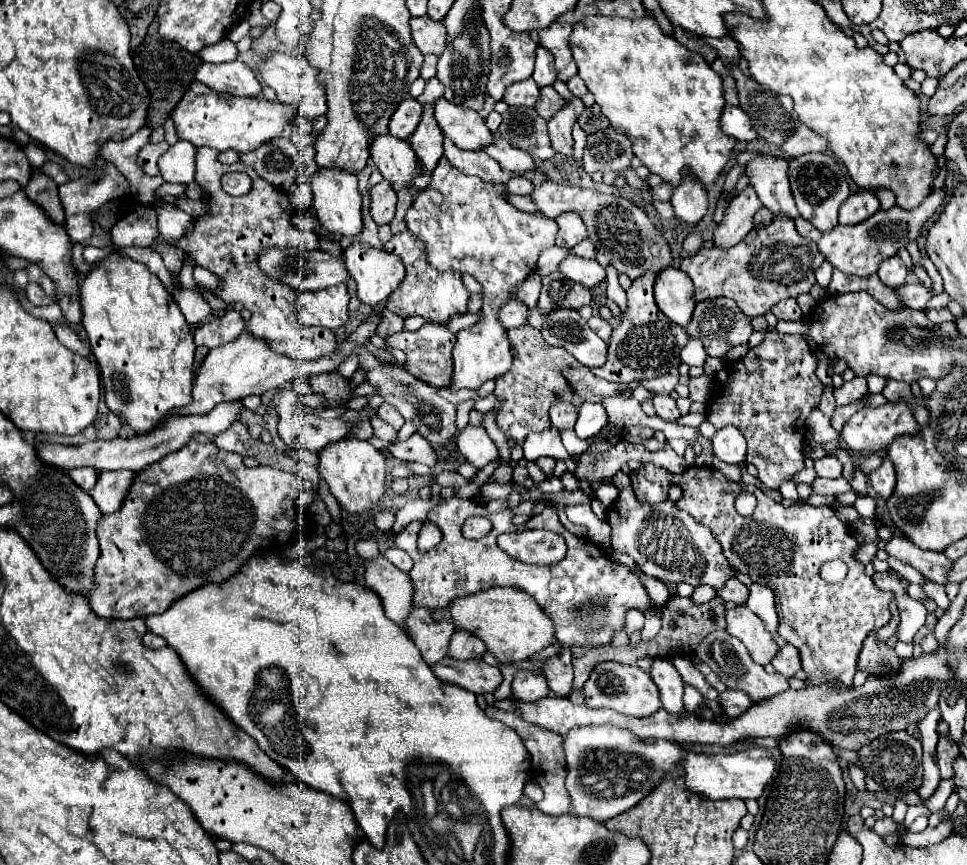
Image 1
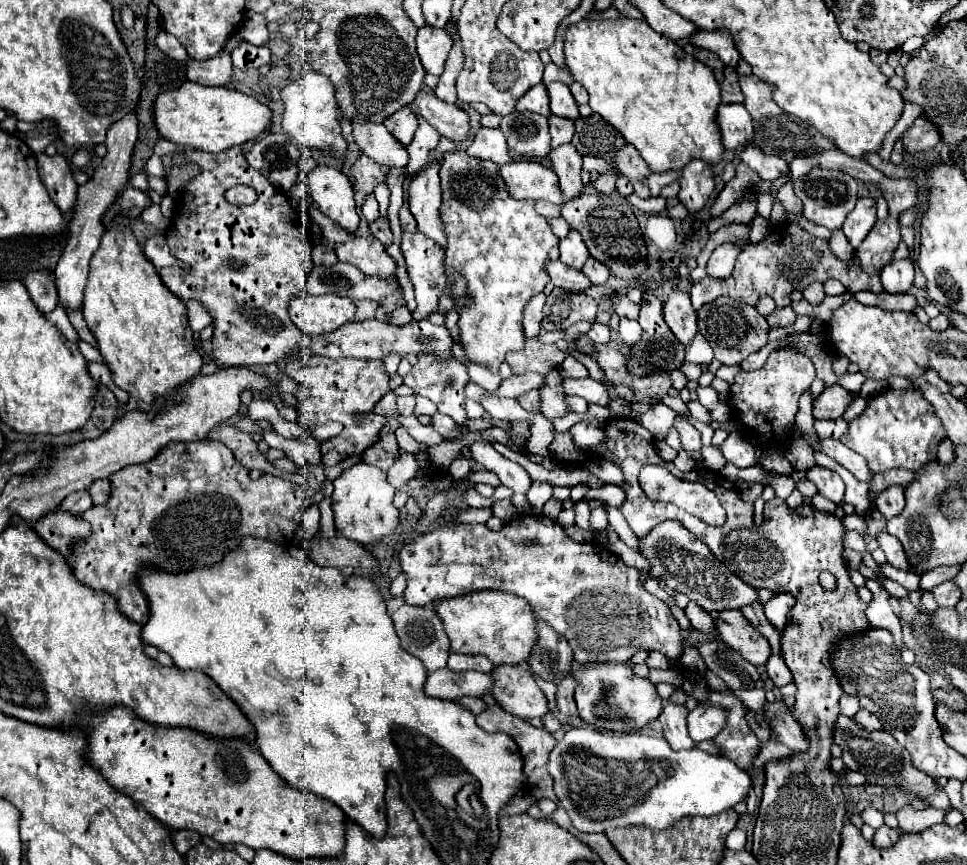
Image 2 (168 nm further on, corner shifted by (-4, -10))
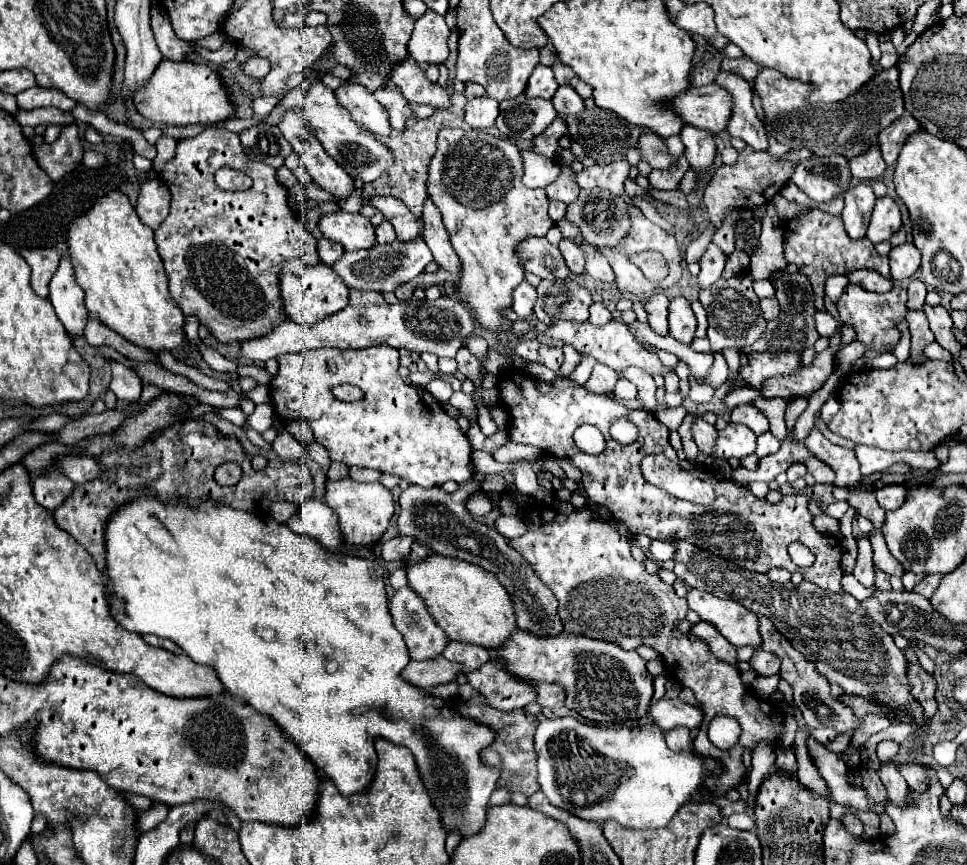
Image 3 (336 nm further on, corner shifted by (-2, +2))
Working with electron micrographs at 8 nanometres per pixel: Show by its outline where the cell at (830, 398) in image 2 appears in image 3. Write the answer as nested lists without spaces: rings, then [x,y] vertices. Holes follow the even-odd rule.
[[[841,344],[817,354],[813,366],[801,366],[801,372],[797,372],[797,376],[781,376],[781,380],[769,380],[769,388],[765,388],[761,396],[763,398],[781,396],[787,400],[809,398],[831,376],[833,366],[835,366],[835,354],[839,348]]]

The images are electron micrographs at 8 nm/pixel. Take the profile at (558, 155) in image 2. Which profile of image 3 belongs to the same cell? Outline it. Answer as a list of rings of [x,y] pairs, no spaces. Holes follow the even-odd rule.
[[[569,164],[563,166],[559,178],[545,188],[545,192],[547,192],[549,198],[565,202],[565,204],[571,204],[579,196],[579,190],[581,188],[575,182],[575,172],[573,172],[573,168]]]

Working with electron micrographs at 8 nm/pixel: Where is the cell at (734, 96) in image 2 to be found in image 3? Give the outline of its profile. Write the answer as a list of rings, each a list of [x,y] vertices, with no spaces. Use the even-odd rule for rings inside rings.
[[[743,56],[743,58],[723,58],[721,70],[723,72],[737,72],[737,76],[745,78],[747,82],[753,82],[753,78],[759,72],[759,66],[753,60],[749,60],[747,56]]]

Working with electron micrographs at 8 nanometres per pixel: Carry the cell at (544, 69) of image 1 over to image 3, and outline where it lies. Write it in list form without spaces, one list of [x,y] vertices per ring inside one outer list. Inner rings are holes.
[[[563,84],[557,88],[555,96],[553,96],[553,106],[557,110],[559,116],[569,116],[569,114],[577,114],[585,108],[583,98],[571,88],[571,84]]]

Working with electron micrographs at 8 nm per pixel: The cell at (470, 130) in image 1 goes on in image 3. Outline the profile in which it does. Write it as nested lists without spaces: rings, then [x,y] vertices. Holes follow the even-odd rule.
[[[407,58],[405,62],[401,62],[393,70],[391,80],[409,102],[427,104],[427,106],[433,106],[435,110],[441,110],[441,108],[445,110],[451,106],[447,90],[441,88],[439,84],[431,84],[425,72],[417,66],[413,58]]]

